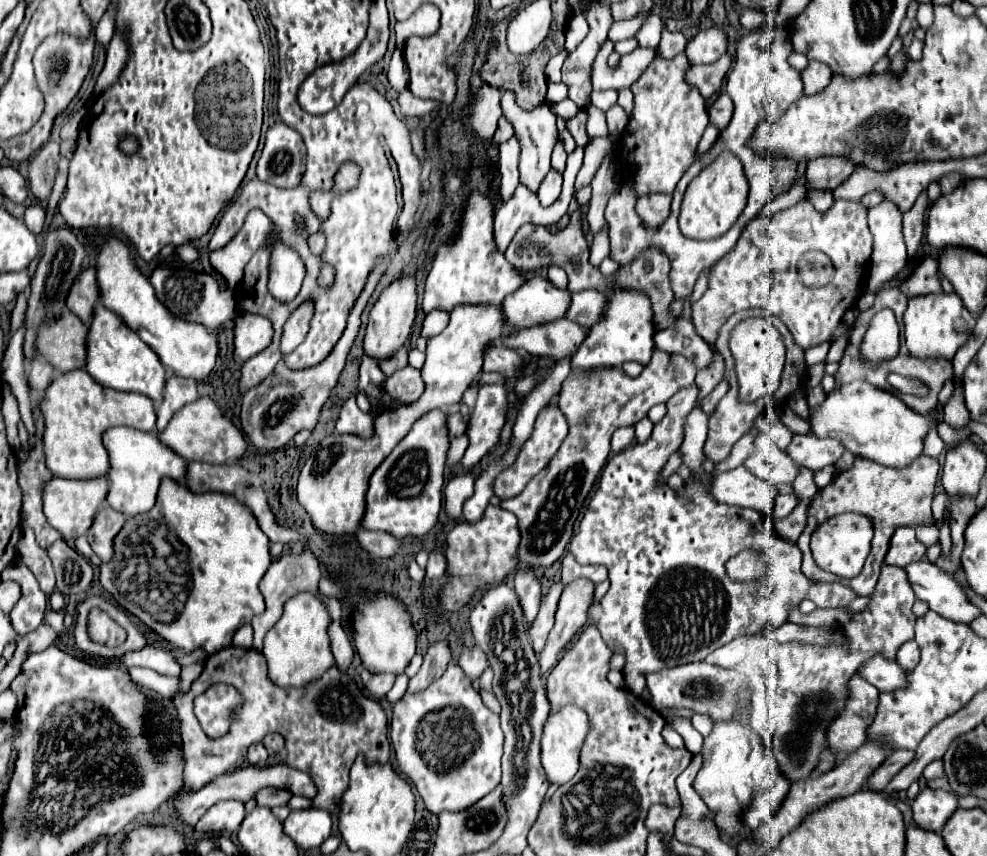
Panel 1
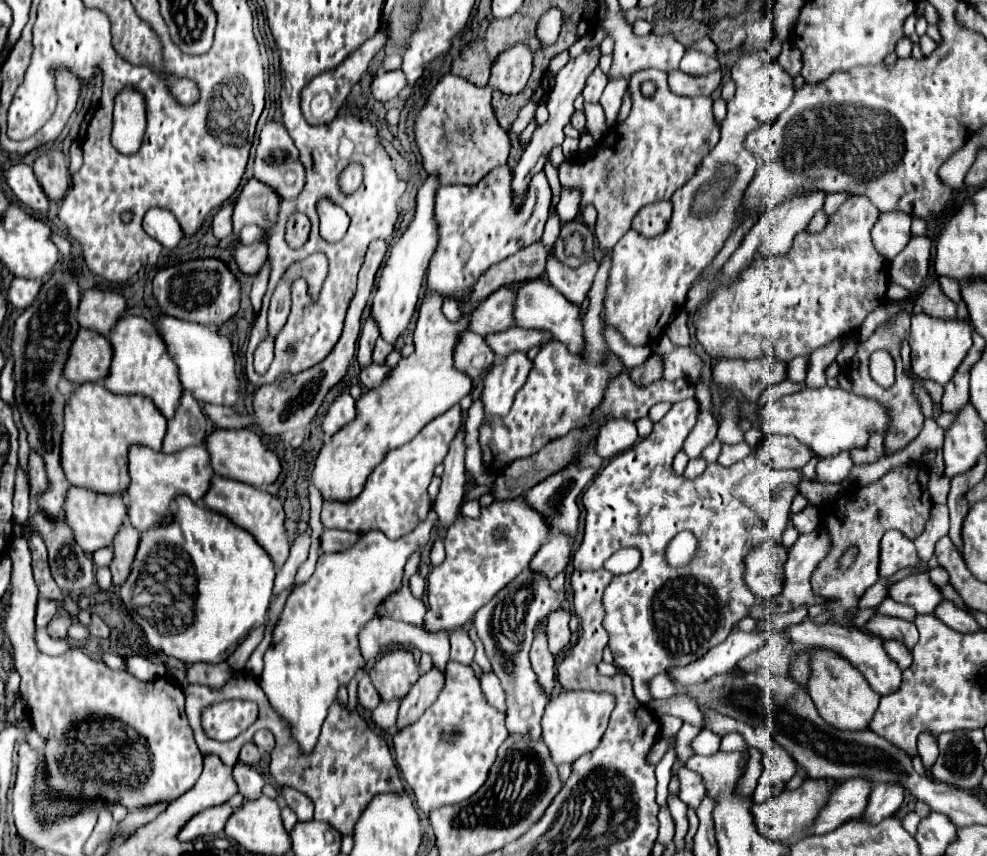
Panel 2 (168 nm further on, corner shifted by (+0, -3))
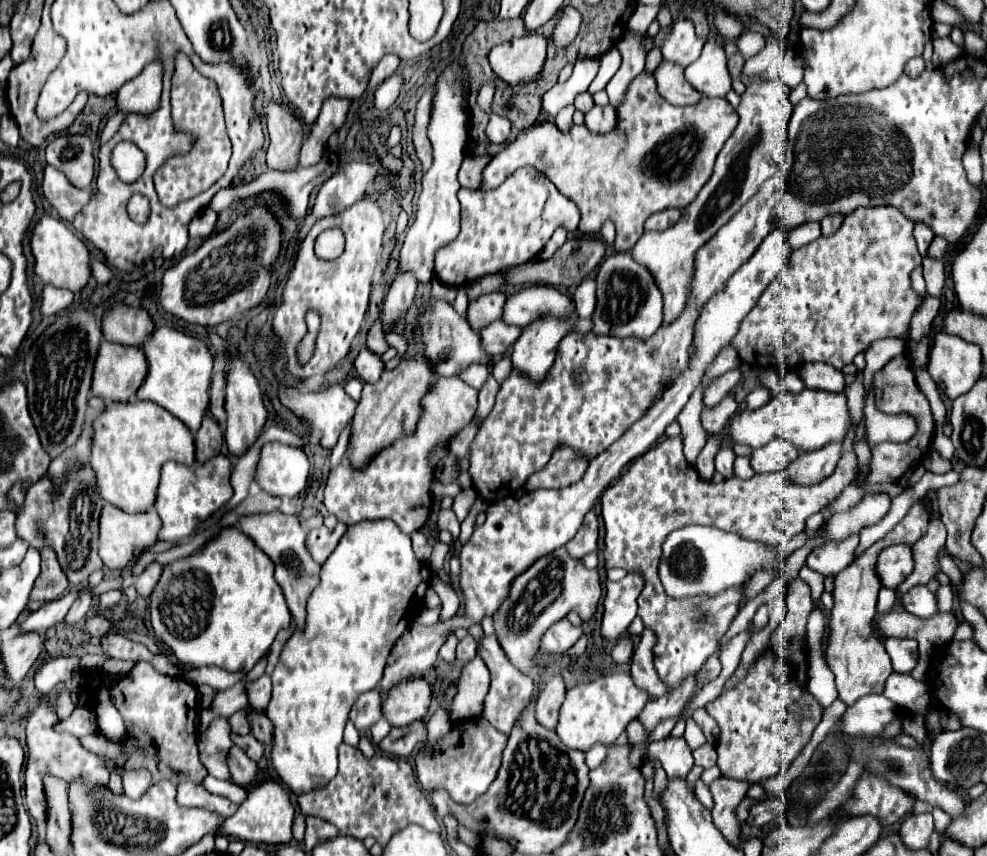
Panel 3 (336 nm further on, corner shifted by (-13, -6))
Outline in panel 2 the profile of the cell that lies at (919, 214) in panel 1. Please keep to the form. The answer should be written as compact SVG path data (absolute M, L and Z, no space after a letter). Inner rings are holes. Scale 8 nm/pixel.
M912 236L908 246L890 262L888 280L910 292L918 292L930 266L930 240L926 236Z

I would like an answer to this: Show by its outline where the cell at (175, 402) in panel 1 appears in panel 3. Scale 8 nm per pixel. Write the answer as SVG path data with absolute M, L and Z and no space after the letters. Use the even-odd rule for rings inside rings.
M205 417L201 429L197 431L195 445L197 445L197 461L199 463L207 463L209 459L219 455L221 445L223 445L223 431L211 417Z

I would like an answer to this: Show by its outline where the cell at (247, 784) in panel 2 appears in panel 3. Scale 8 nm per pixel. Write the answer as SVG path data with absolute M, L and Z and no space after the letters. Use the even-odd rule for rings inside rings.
M231 745L229 753L227 753L227 765L229 765L231 779L237 785L249 787L255 781L257 763L255 761L249 761L249 757L245 757L245 753L237 745Z

